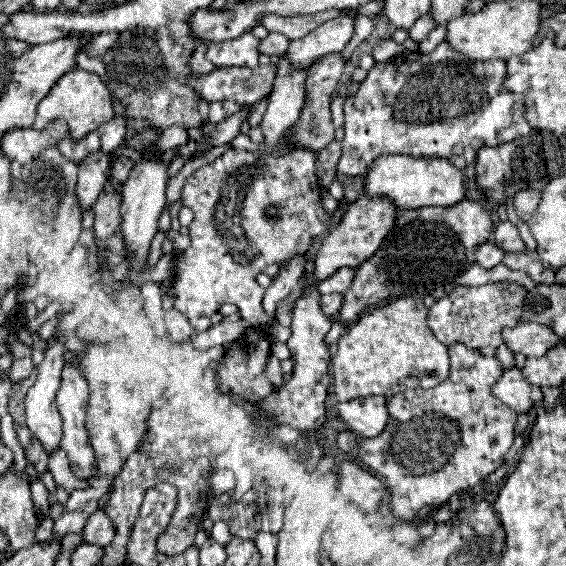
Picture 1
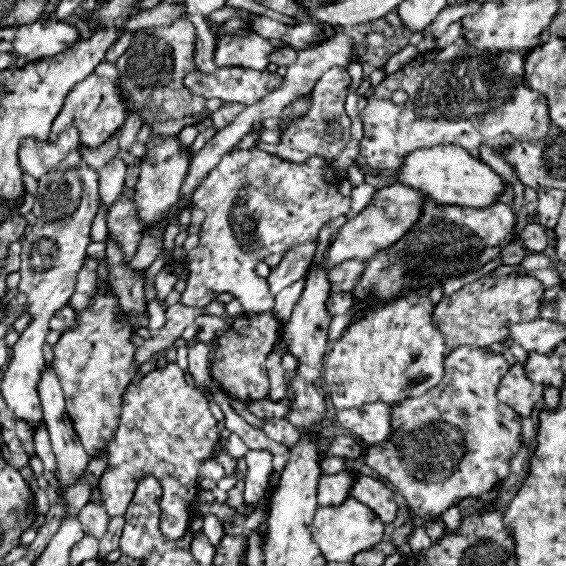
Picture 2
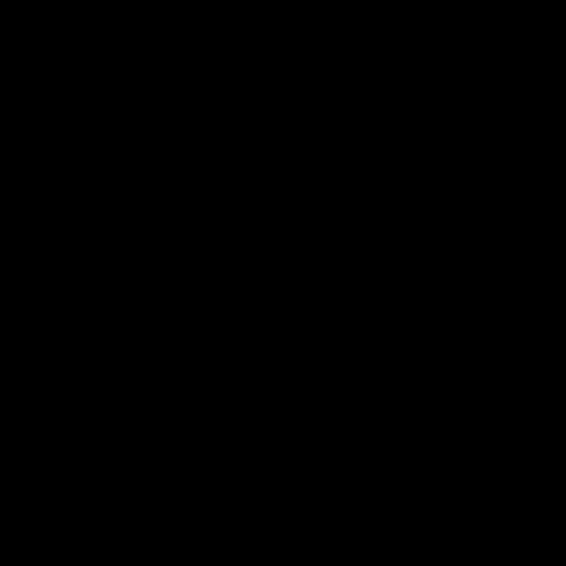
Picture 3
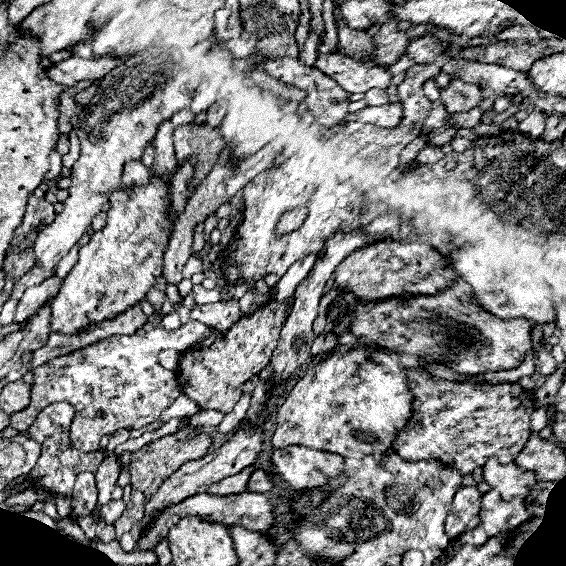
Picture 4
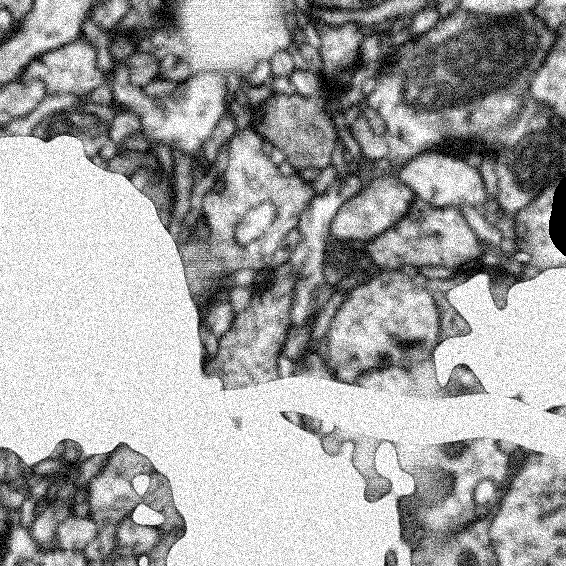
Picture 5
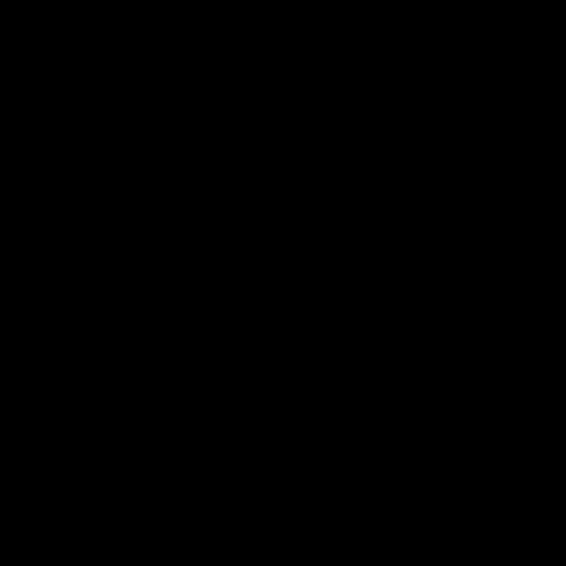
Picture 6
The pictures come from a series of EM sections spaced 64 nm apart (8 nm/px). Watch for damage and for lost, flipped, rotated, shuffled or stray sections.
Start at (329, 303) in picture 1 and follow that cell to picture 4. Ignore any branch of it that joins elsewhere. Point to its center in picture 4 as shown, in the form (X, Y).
(320, 345)

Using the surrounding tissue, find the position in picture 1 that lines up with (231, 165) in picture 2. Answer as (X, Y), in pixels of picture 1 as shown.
(219, 167)

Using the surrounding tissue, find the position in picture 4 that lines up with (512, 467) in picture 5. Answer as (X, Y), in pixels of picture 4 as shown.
(446, 552)

